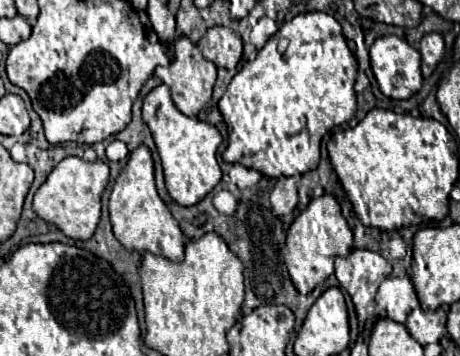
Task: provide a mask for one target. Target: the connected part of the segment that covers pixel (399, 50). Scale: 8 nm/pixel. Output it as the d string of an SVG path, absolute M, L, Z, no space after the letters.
M382 36L369 48L372 72L378 80L378 88L384 96L394 100L406 100L422 88L422 72L420 72L420 52L410 46L406 40L398 36Z

